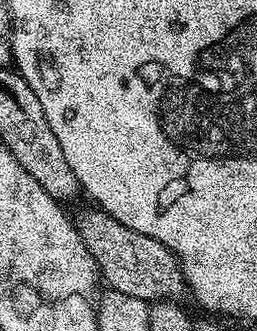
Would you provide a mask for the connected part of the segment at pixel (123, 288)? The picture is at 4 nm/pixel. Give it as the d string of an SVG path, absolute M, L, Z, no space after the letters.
M91 206L88 212L77 216L77 227L81 242L93 254L99 267L102 283L112 292L129 294L132 298L141 298L148 302L179 300L188 291L187 281L183 279L183 265L157 238L137 234L121 222L117 222L109 213Z

